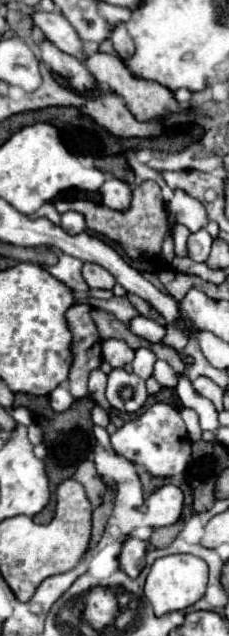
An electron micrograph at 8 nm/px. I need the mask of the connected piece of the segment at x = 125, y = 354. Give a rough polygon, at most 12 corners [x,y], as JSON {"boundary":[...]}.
{"boundary":[[107,340],[107,362],[123,368],[133,350],[123,340]]}

